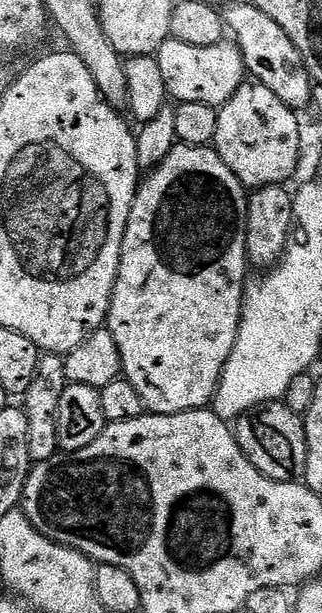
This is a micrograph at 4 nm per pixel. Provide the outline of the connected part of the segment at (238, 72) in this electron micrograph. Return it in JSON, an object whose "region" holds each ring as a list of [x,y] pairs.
{"region":[[[170,38],[156,52],[160,72],[163,73],[167,95],[177,103],[200,103],[219,108],[243,87],[246,78],[245,62],[233,41],[223,40],[215,46],[196,48],[196,44],[184,44]]]}

